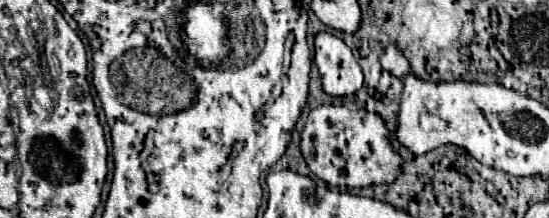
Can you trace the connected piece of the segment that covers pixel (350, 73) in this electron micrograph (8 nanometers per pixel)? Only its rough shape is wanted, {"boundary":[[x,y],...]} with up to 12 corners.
{"boundary":[[320,31],[314,63],[330,97],[354,97],[364,75],[342,39]]}

